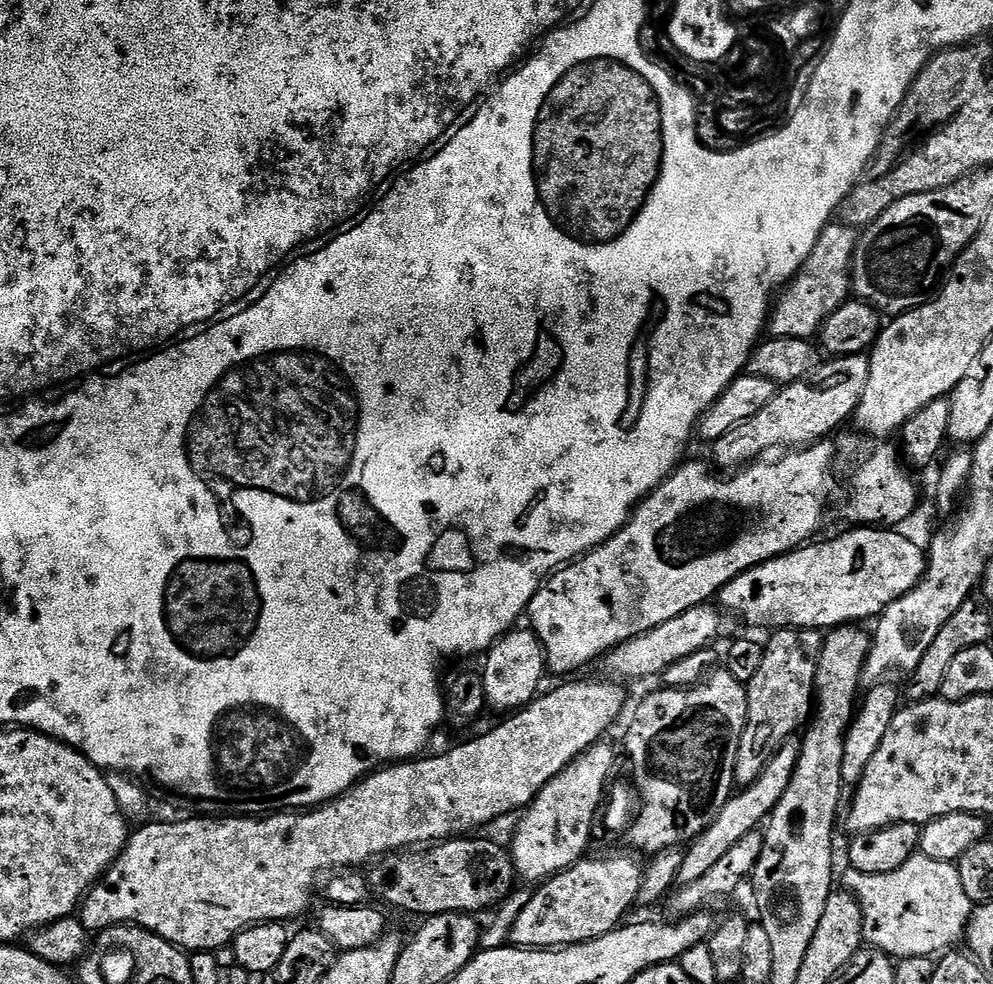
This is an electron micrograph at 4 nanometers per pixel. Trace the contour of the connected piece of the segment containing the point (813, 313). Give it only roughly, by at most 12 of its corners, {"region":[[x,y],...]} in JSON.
{"region":[[830,222],[770,309],[812,340],[852,292],[857,229]]}

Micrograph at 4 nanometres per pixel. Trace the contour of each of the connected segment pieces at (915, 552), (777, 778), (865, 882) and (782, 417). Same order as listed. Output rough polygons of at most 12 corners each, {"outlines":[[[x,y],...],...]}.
{"outlines":[[[856,526],[739,572],[718,593],[752,628],[879,617],[925,549]],[[799,743],[783,744],[750,787],[687,845],[677,885],[698,882],[786,794]],[[954,862],[849,867],[863,941],[897,960],[963,939],[974,905]],[[867,355],[825,359],[710,446],[724,470],[853,419]]]}

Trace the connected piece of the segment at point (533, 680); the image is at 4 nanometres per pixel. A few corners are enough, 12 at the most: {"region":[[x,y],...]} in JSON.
{"region":[[527,627],[483,657],[487,707],[531,704],[546,677],[544,647]]}

